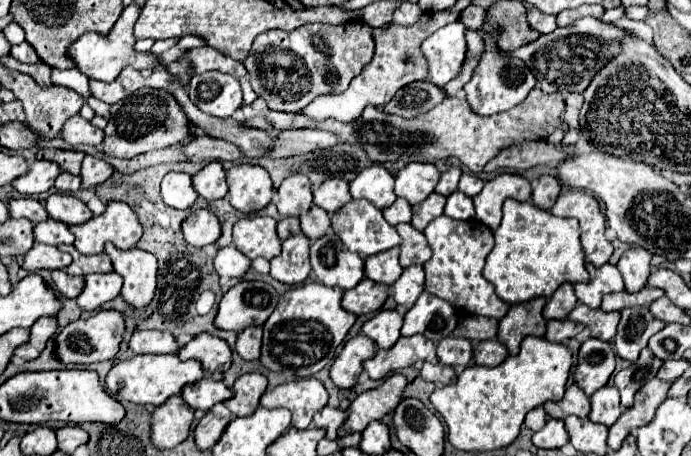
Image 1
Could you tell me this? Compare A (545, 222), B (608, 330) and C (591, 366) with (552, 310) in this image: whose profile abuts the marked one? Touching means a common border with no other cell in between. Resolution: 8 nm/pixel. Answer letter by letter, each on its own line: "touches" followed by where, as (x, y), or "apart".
A: touches (560, 286)
B: touches (570, 310)
C: apart

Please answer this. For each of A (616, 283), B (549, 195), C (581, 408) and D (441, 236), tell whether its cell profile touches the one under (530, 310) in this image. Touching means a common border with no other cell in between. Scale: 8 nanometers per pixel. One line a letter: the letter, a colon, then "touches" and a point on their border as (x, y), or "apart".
A: apart
B: apart
C: apart
D: touches (505, 313)

